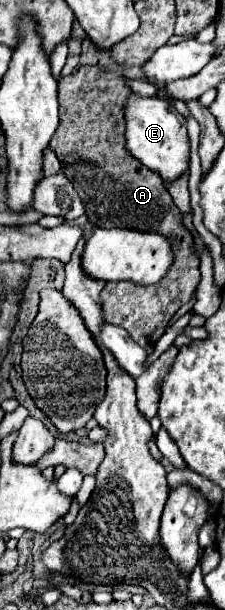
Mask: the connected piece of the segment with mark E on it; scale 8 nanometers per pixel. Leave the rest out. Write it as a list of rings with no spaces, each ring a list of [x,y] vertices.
[[[137,94],[129,96],[127,102],[127,148],[129,152],[145,164],[149,170],[159,172],[163,184],[173,184],[189,168],[189,136],[187,126],[181,124],[175,108],[161,98],[141,98]]]

